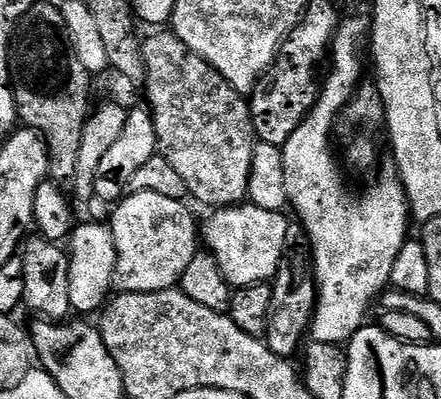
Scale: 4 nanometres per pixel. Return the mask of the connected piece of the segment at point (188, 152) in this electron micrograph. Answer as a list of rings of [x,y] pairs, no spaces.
[[[173,31],[155,32],[158,32],[155,36],[142,40],[142,61],[146,67],[145,103],[156,126],[160,155],[168,158],[180,178],[184,178],[187,193],[195,196],[200,203],[207,204],[207,209],[229,208],[243,203],[248,197],[249,203],[260,206],[260,210],[282,212],[288,204],[284,190],[282,149],[271,144],[256,143],[247,97],[237,92],[211,64],[204,62],[204,58],[188,50],[188,46],[184,46]]]

